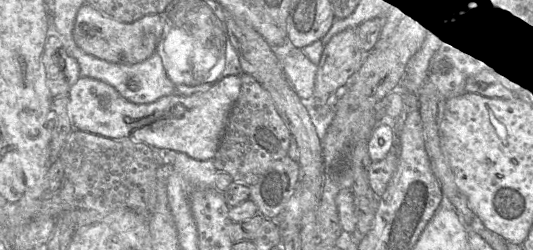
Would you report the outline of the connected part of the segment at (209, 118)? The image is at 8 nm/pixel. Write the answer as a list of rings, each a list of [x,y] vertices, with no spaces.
[[[229,75],[215,82],[205,92],[194,93],[190,96],[163,96],[152,103],[135,104],[124,99],[109,84],[97,79],[81,76],[68,92],[68,112],[73,129],[112,139],[129,138],[146,143],[152,148],[166,148],[182,152],[198,160],[213,160],[227,126],[231,108],[239,96],[240,89],[240,75]]]

